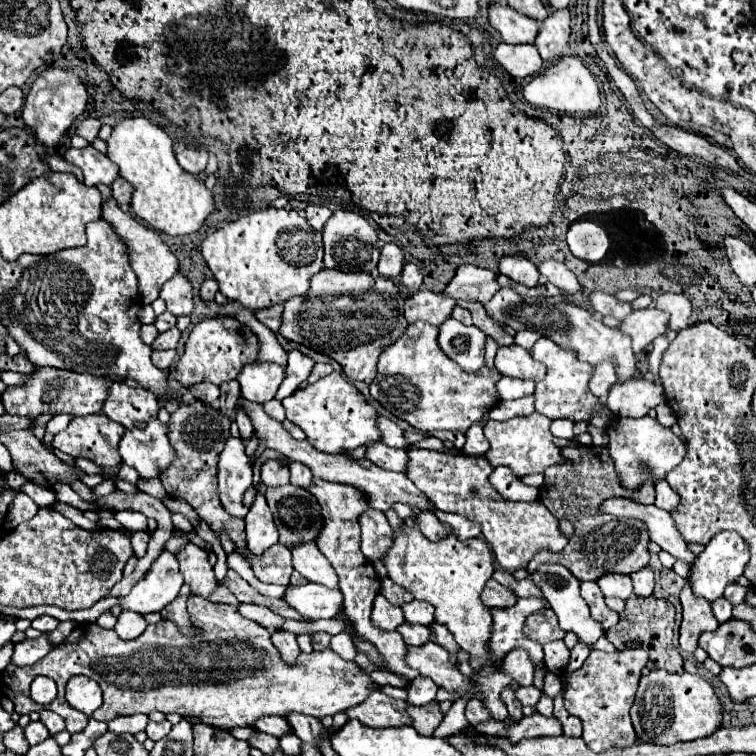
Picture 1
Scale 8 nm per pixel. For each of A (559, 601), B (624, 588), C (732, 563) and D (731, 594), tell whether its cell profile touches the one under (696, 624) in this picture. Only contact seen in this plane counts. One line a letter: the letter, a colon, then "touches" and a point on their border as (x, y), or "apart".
A: apart
B: apart
C: touches (696, 595)
D: apart

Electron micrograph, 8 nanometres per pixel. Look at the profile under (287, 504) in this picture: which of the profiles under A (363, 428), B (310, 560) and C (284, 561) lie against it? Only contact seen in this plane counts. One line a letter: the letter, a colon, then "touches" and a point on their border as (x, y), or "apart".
A: apart
B: touches (303, 543)
C: touches (284, 545)

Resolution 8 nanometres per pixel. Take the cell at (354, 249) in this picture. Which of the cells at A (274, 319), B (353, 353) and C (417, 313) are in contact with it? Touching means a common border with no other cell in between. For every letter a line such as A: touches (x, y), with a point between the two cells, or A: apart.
A: apart
B: touches (348, 271)
C: apart

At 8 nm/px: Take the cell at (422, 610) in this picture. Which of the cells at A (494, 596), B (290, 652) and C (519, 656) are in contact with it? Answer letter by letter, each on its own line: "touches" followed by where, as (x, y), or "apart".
A: apart
B: apart
C: apart

